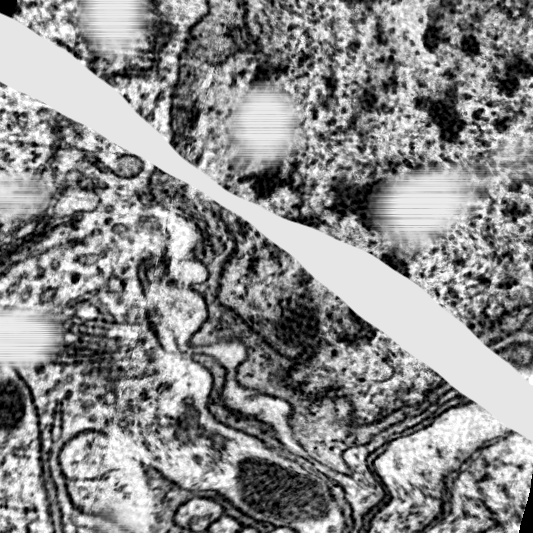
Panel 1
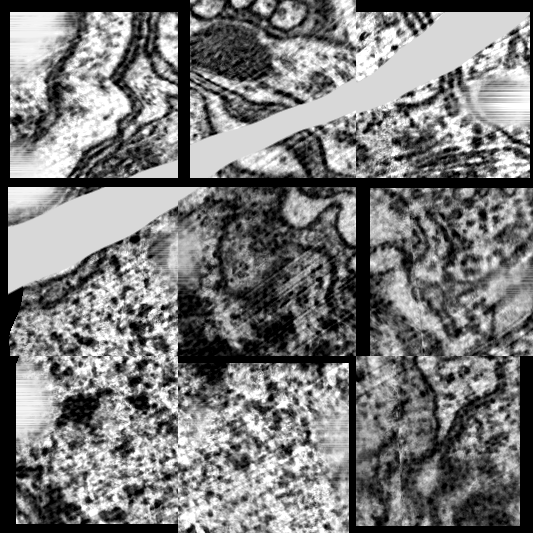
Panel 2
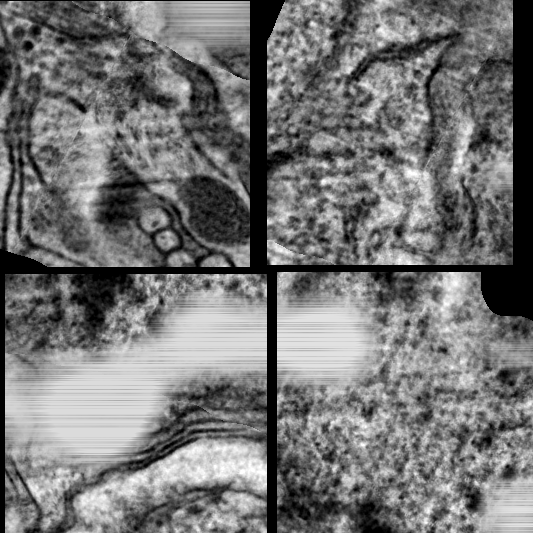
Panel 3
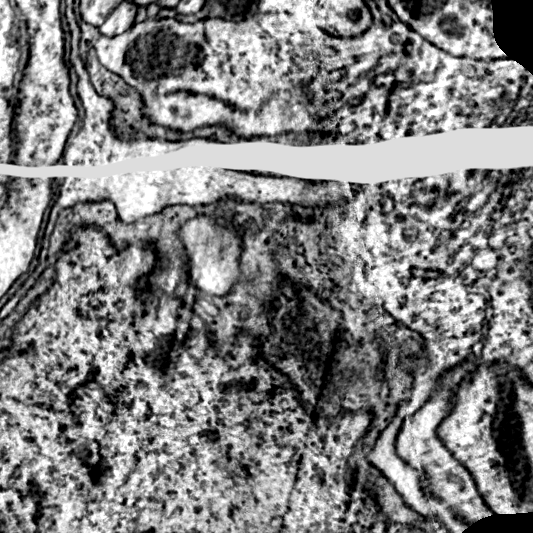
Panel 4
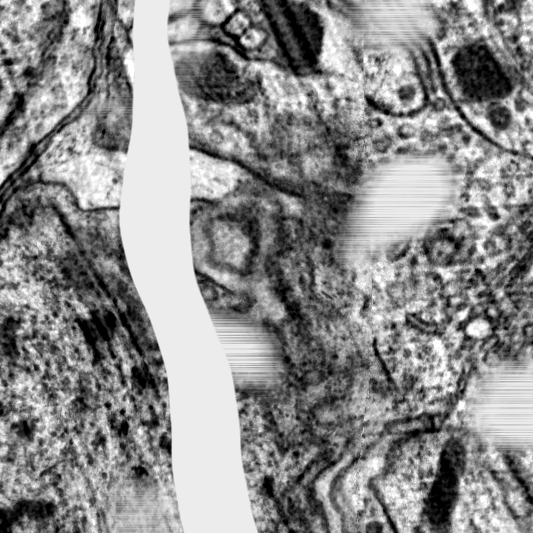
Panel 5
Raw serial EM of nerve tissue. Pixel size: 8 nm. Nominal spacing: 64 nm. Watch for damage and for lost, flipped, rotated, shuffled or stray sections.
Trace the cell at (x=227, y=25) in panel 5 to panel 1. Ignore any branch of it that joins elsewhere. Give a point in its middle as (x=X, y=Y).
(x=225, y=526)

